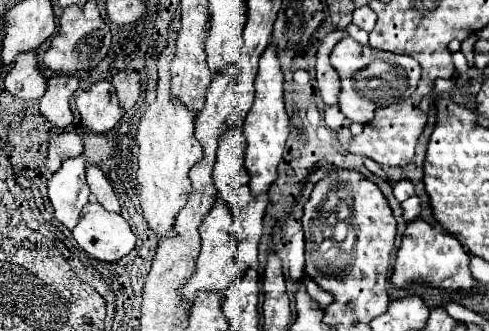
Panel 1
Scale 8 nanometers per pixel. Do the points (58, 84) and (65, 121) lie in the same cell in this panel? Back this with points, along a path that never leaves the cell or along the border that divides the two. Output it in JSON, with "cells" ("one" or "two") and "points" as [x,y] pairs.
{"cells":"one","points":[[60,103]]}

